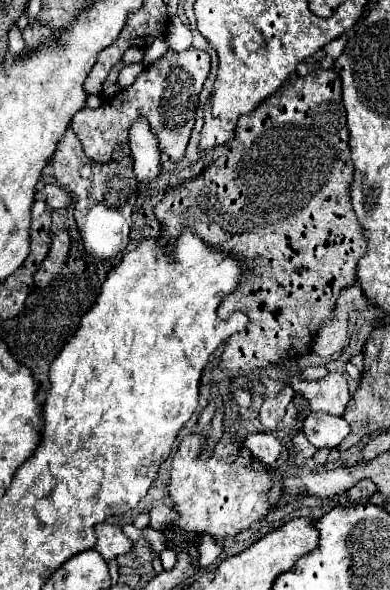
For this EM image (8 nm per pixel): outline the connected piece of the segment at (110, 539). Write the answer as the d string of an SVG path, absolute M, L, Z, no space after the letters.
M104 522L104 524L98 524L94 530L96 530L96 538L98 538L96 550L104 556L106 562L114 560L120 554L126 554L132 548L132 540L128 540L122 534L120 526Z

